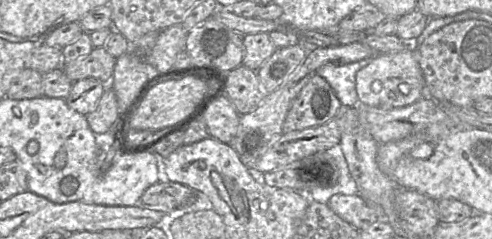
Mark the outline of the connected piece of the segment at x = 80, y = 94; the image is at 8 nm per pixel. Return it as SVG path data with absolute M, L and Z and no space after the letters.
M96 78L75 81L65 101L71 109L86 115L96 108L107 85Z

